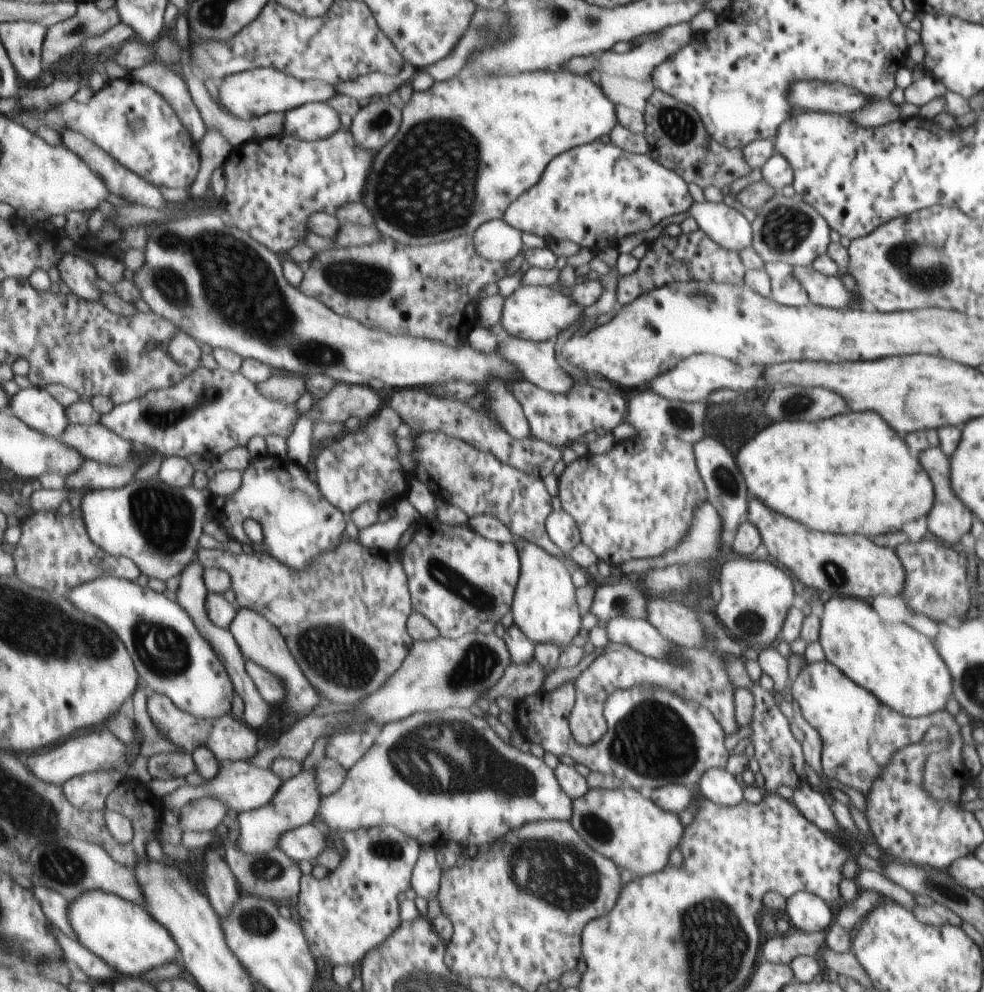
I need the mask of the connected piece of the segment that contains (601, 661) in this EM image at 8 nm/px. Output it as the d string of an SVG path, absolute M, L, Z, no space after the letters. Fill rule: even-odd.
M693 610L697 614L697 618L701 620L705 632L711 636L705 644L703 640L703 648L685 648L685 646L675 646L671 643L671 648L675 650L675 656L681 654L681 658L689 660L689 664L685 666L675 666L673 662L663 662L663 660L655 660L649 658L640 652L635 652L629 646L623 644L607 643L603 646L601 654L595 656L592 662L581 670L579 676L575 679L575 703L567 719L566 726L573 736L576 744L581 746L591 746L594 744L606 730L605 720L602 715L605 698L615 690L627 690L631 686L643 684L643 686L655 686L662 691L667 690L671 694L675 694L675 698L681 698L685 702L699 704L703 708L707 708L713 718L720 722L721 728L727 734L733 734L735 731L735 720L733 720L733 684L727 678L725 666L721 662L723 654L733 654L735 658L743 660L743 648L737 640L725 632L725 628L717 622L717 618L711 613L704 611L699 612Z

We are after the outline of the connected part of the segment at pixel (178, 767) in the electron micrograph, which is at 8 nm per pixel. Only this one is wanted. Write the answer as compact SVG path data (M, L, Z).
M161 753L147 759L146 766L152 777L161 779L179 778L195 772L195 762L189 754Z

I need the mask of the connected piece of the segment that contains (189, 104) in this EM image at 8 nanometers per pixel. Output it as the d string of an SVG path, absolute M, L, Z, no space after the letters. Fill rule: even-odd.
M153 60L140 69L133 70L130 76L155 88L173 106L183 126L191 134L193 142L197 145L203 142L207 134L207 124L199 112L199 107L193 102L193 95L187 82L180 81L180 71L173 66Z

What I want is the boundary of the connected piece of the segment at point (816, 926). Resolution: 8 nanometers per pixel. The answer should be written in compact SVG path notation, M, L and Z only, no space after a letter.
M797 891L786 898L784 911L790 928L805 933L823 932L833 918L824 899L807 891Z

